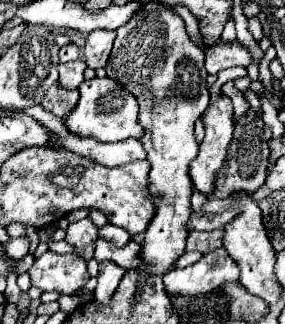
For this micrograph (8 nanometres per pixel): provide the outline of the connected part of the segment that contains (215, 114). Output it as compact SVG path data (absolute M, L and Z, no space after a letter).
M220 94L218 100L208 104L208 108L202 114L202 124L204 124L206 136L188 172L192 176L192 184L200 192L208 194L214 188L214 180L216 180L214 176L224 164L226 148L232 140L234 114L232 114L232 102L228 100L228 96Z

